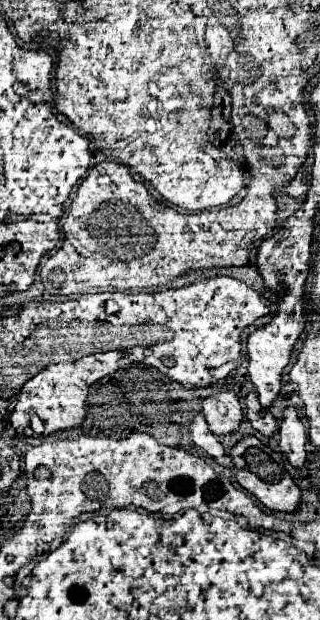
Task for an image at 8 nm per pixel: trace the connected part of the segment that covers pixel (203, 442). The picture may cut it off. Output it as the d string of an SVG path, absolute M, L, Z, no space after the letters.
M197 411L193 415L193 421L189 425L189 431L191 431L191 439L193 439L193 443L197 447L201 447L207 455L211 455L217 463L221 463L225 467L233 467L231 461L229 461L229 457L227 457L227 453L225 453L225 449L221 447L219 439L209 431L209 427L207 427L205 417L203 417L201 411Z

